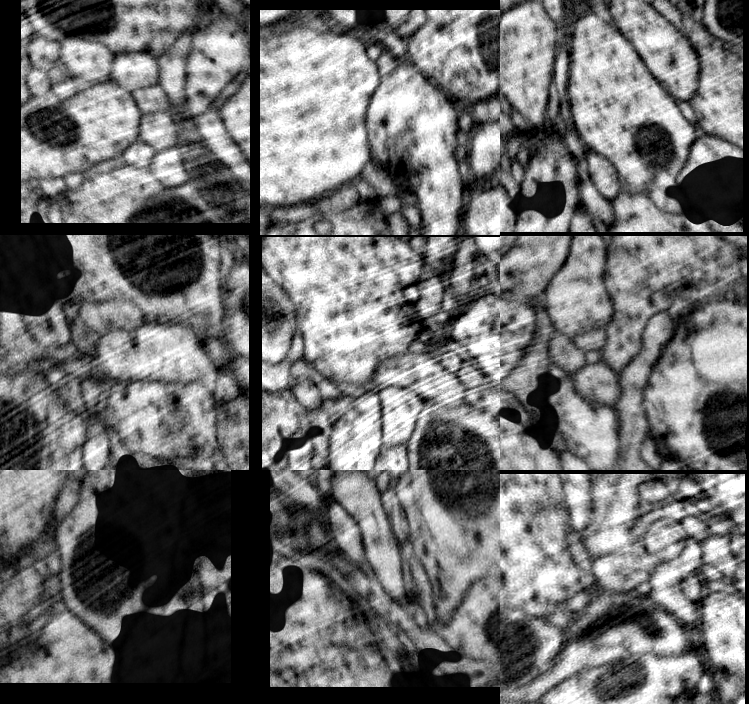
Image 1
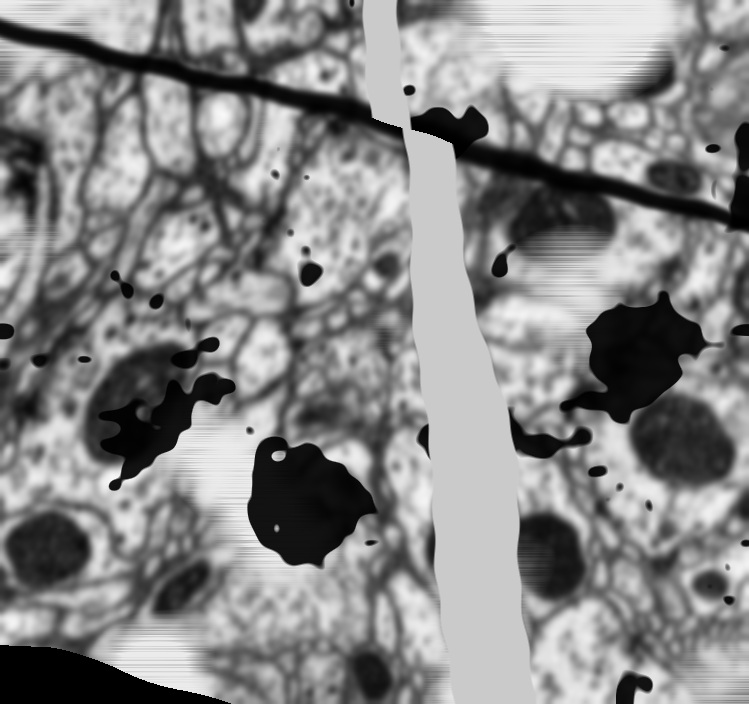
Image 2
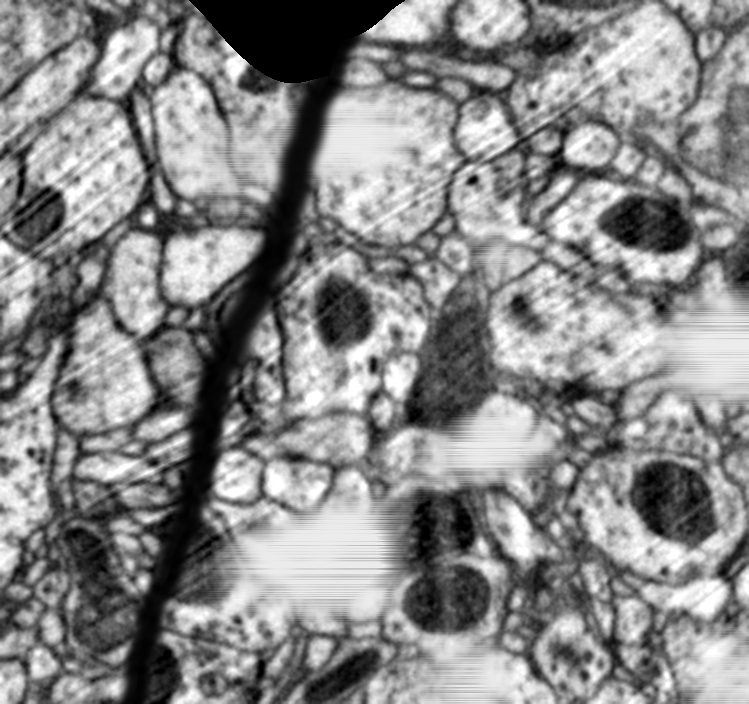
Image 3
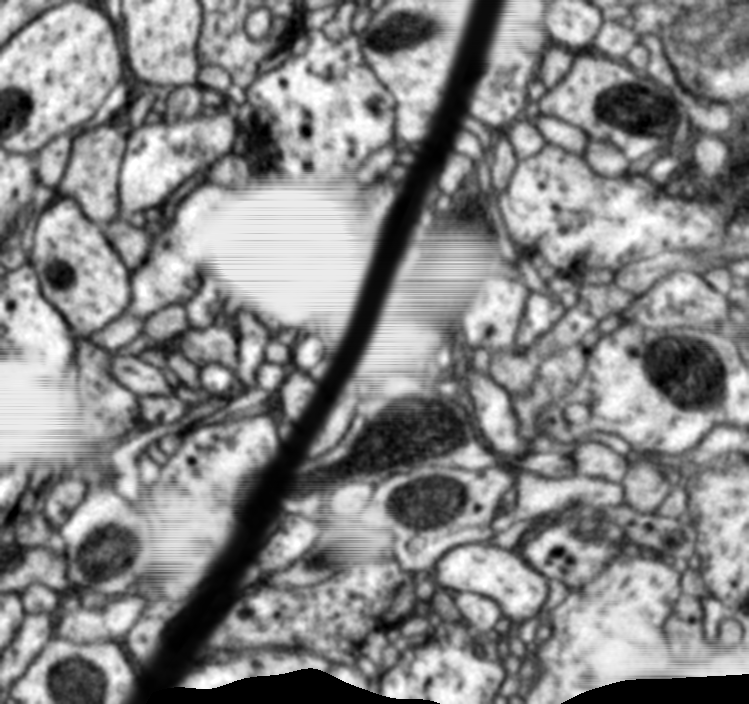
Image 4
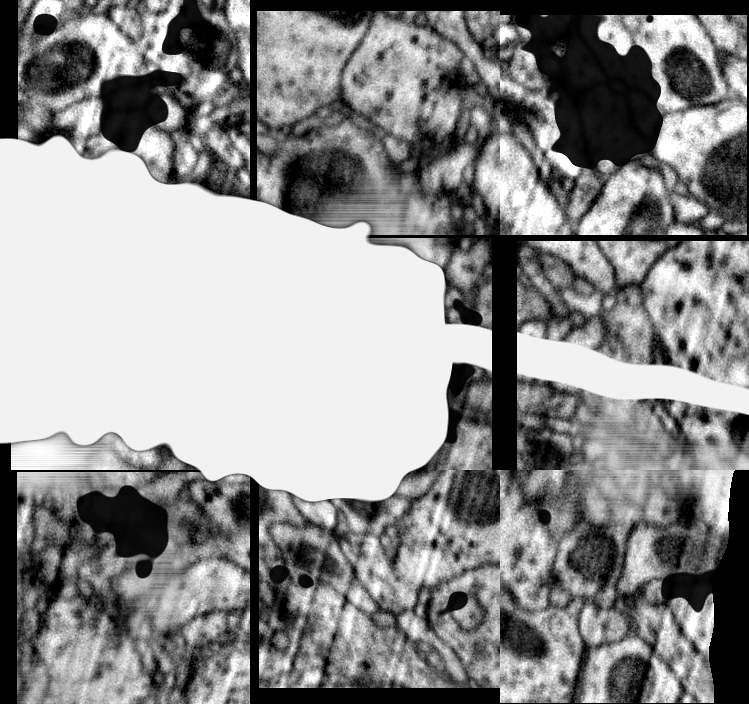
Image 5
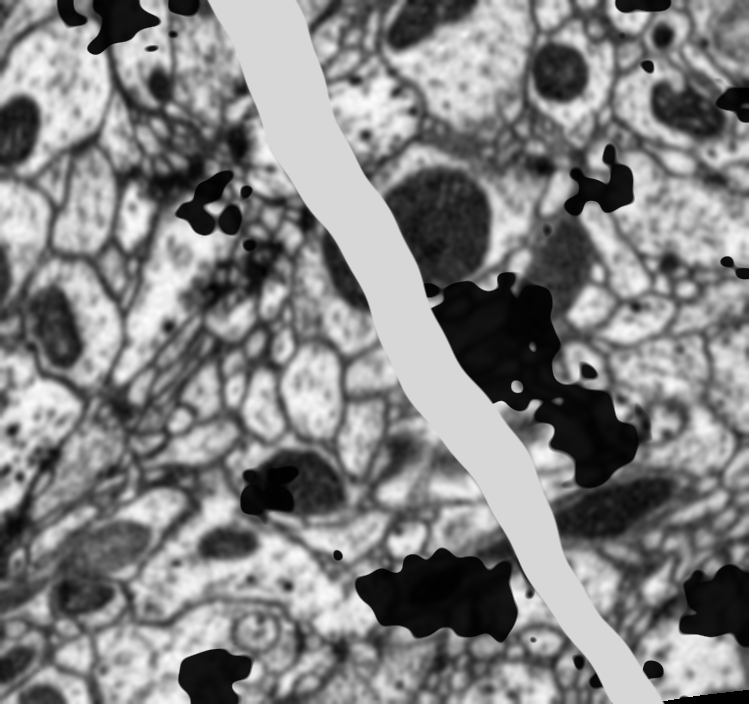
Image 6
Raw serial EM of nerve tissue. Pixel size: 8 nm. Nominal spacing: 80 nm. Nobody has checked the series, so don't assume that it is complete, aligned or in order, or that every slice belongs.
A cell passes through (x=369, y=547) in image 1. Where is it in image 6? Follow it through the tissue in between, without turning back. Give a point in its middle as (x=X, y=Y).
(x=364, y=424)

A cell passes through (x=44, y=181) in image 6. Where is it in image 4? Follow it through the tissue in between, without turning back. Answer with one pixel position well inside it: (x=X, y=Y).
(x=54, y=158)

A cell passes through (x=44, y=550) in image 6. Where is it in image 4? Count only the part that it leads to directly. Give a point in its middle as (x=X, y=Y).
(x=61, y=503)

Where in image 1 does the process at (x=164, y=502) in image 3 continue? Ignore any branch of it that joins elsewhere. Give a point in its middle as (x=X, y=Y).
(x=596, y=383)

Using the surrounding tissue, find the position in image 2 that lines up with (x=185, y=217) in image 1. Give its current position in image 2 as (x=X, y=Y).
(x=550, y=198)

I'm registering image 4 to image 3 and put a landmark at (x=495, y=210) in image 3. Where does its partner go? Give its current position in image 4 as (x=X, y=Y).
(x=497, y=91)

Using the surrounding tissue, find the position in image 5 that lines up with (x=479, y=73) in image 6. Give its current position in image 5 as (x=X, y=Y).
(x=279, y=64)

